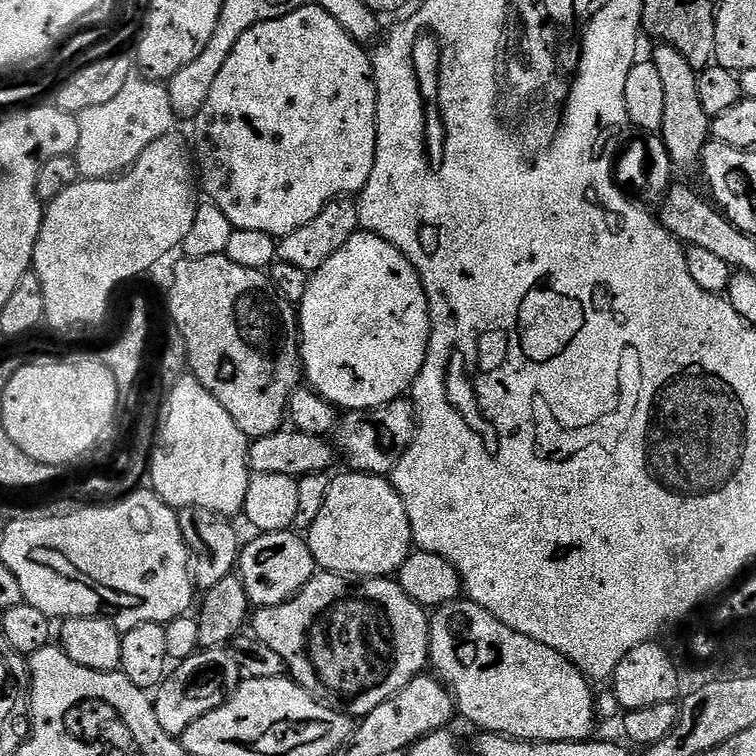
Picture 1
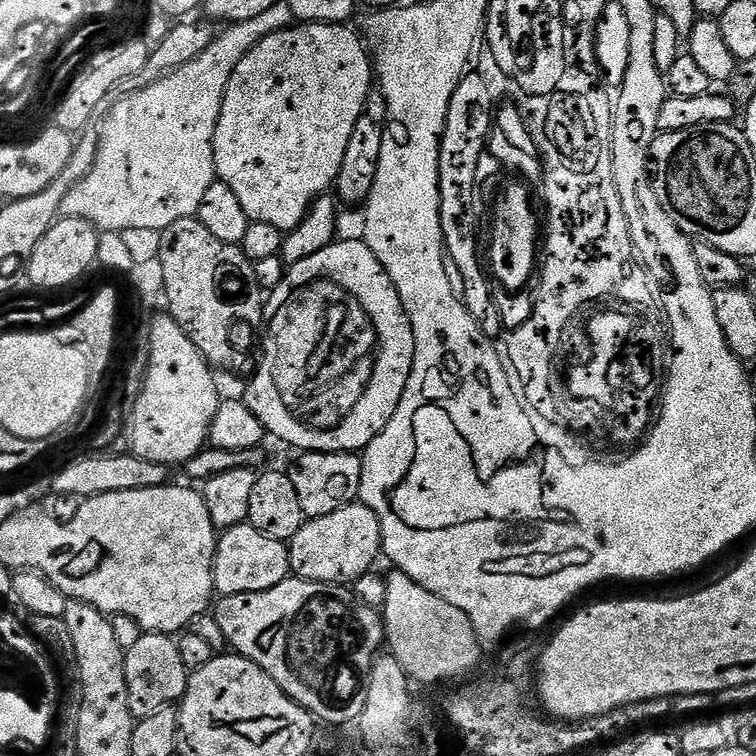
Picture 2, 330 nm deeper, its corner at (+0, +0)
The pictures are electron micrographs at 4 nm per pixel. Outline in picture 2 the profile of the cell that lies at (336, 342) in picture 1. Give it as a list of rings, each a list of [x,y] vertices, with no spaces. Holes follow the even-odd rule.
[[[337,239],[327,244],[318,254],[310,254],[310,258],[302,258],[302,262],[291,265],[285,271],[282,282],[267,297],[264,306],[264,319],[266,327],[262,332],[262,344],[264,340],[264,357],[260,360],[260,369],[256,377],[248,384],[248,389],[242,393],[242,399],[248,405],[248,409],[262,422],[265,433],[269,437],[277,436],[284,444],[292,448],[300,448],[301,453],[305,452],[351,452],[353,454],[363,453],[382,430],[394,418],[394,410],[398,410],[398,402],[402,402],[402,394],[406,390],[406,382],[410,382],[410,374],[414,366],[414,330],[410,326],[410,318],[402,306],[402,298],[398,298],[398,290],[394,282],[390,282],[390,274],[374,258],[363,239],[356,240]]]

